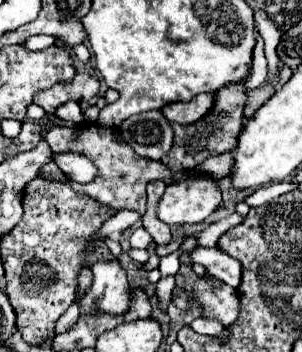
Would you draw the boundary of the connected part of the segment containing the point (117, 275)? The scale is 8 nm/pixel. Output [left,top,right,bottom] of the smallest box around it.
[80,258,128,314]

